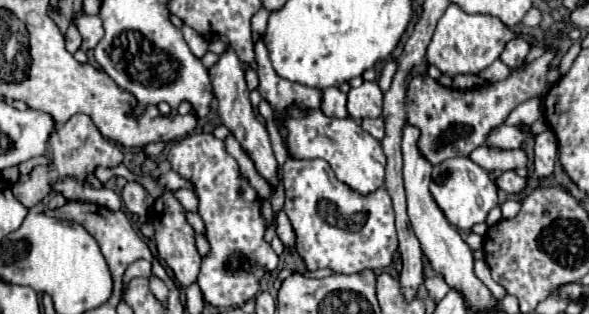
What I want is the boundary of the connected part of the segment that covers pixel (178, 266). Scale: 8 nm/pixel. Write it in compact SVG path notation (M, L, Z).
M167 191L163 197L159 197L153 205L153 227L155 227L155 245L159 259L163 259L175 273L175 279L183 285L189 287L195 283L199 275L199 265L201 265L201 255L195 249L195 231L185 219L185 209L179 205L179 201L173 197L171 191Z

